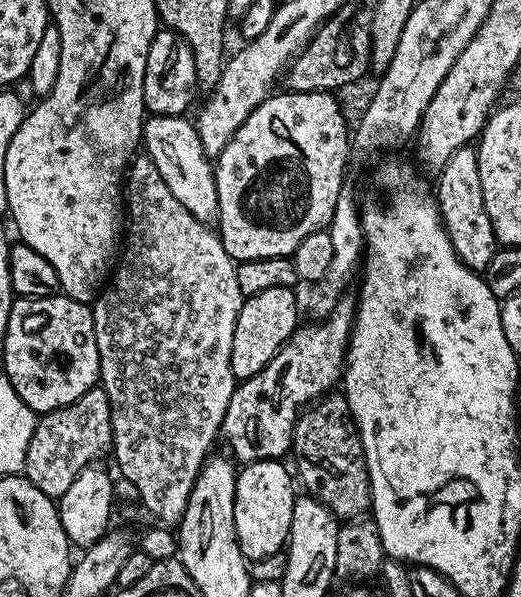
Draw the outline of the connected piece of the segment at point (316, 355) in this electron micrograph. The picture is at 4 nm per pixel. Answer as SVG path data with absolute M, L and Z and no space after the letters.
M343 295L333 311L321 318L320 323L314 323L314 326L299 324L279 353L259 373L235 388L220 430L221 440L224 439L230 444L229 452L235 462L273 461L285 458L285 453L287 456L291 452L294 444L294 425L298 422L300 410L325 397L337 386L334 385L337 381L339 384L343 380L346 351L350 343L350 330L354 328L355 312L355 298Z

